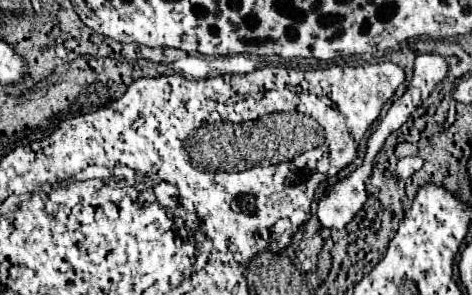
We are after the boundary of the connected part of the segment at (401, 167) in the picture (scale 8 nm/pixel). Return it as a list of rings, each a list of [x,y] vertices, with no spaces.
[[[418,155],[404,157],[404,159],[400,159],[398,165],[396,165],[396,175],[402,177],[402,179],[408,179],[408,177],[414,175],[416,171],[420,171],[422,165],[424,165],[424,161],[422,161],[422,157],[418,157]]]

